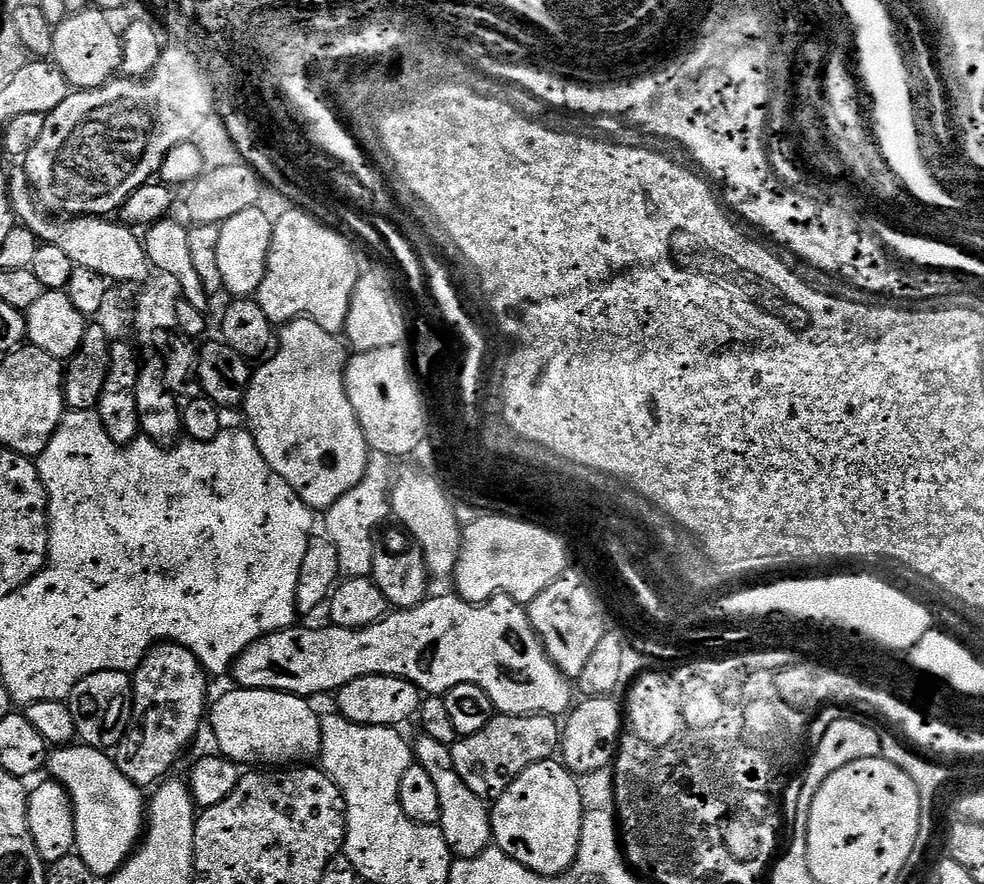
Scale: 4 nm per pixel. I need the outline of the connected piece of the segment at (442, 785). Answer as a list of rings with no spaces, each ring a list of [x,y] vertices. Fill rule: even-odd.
[[[420,734],[414,740],[414,760],[430,774],[434,781],[434,787],[438,790],[438,802],[442,805],[442,814],[438,827],[446,838],[446,846],[450,846],[453,857],[474,858],[482,854],[493,843],[492,838],[492,814],[489,805],[454,770],[454,758],[452,749],[442,742],[434,742],[434,738]]]

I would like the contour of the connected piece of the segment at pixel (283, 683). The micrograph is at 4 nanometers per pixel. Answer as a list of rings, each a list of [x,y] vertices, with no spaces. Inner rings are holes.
[[[433,595],[413,608],[401,608],[399,610],[389,611],[384,619],[365,628],[338,628],[335,626],[327,626],[328,628],[300,628],[300,626],[293,626],[282,629],[281,632],[271,633],[255,641],[237,657],[234,663],[234,675],[236,674],[235,683],[242,688],[265,688],[266,690],[274,690],[275,692],[289,692],[295,696],[305,698],[320,696],[323,692],[335,694],[339,692],[342,686],[354,682],[354,678],[366,678],[367,676],[393,676],[394,678],[409,680],[410,682],[414,682],[414,686],[418,686],[421,693],[424,694],[443,694],[450,691],[454,686],[473,684],[474,686],[482,686],[482,690],[486,690],[486,694],[490,694],[490,702],[494,702],[497,713],[505,716],[539,716],[543,714],[557,718],[563,717],[573,707],[572,688],[574,692],[574,684],[569,677],[560,673],[556,663],[549,658],[548,651],[545,650],[543,642],[538,638],[538,634],[530,622],[527,607],[519,604],[517,600],[511,600],[508,596],[495,596],[493,600],[488,600],[485,604],[472,604],[469,600],[461,600],[459,595],[451,595]]]

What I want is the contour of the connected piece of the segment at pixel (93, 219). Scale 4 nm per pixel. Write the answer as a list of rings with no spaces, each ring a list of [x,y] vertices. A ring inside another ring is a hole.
[[[23,170],[8,172],[8,197],[12,202],[13,217],[29,228],[40,242],[45,245],[53,244],[61,249],[75,266],[94,270],[108,282],[125,280],[128,284],[140,284],[150,273],[145,241],[140,236],[136,237],[129,225],[98,216],[57,218],[36,197],[36,191]]]

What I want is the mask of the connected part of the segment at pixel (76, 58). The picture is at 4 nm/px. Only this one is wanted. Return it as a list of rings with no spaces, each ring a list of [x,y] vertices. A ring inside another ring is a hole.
[[[95,7],[83,8],[64,17],[64,21],[52,29],[51,63],[62,70],[73,89],[97,88],[107,84],[121,71],[123,44],[121,33],[112,25],[113,17]]]

